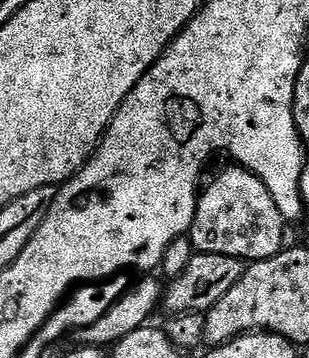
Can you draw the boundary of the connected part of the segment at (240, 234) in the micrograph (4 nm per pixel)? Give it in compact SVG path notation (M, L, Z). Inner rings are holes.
M235 163L229 166L208 186L205 184L195 198L196 212L192 215L190 230L193 250L196 253L230 255L245 263L276 257L286 245L286 222L278 211L278 203L270 199L266 183L262 183L262 179L255 177L249 169L242 169Z

